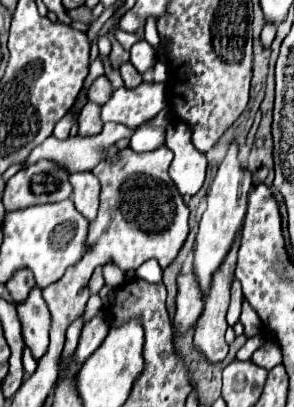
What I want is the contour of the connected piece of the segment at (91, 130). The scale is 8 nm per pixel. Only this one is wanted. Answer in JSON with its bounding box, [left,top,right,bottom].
[78,102,102,136]

